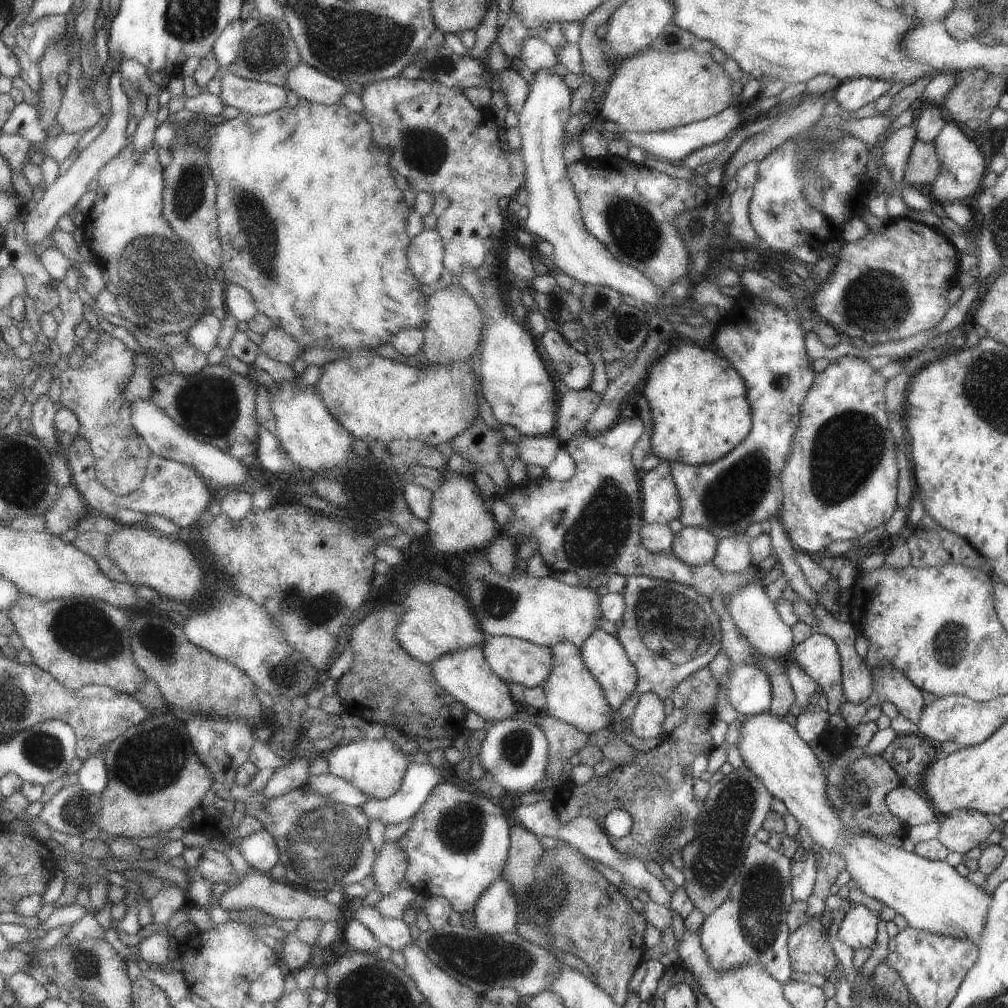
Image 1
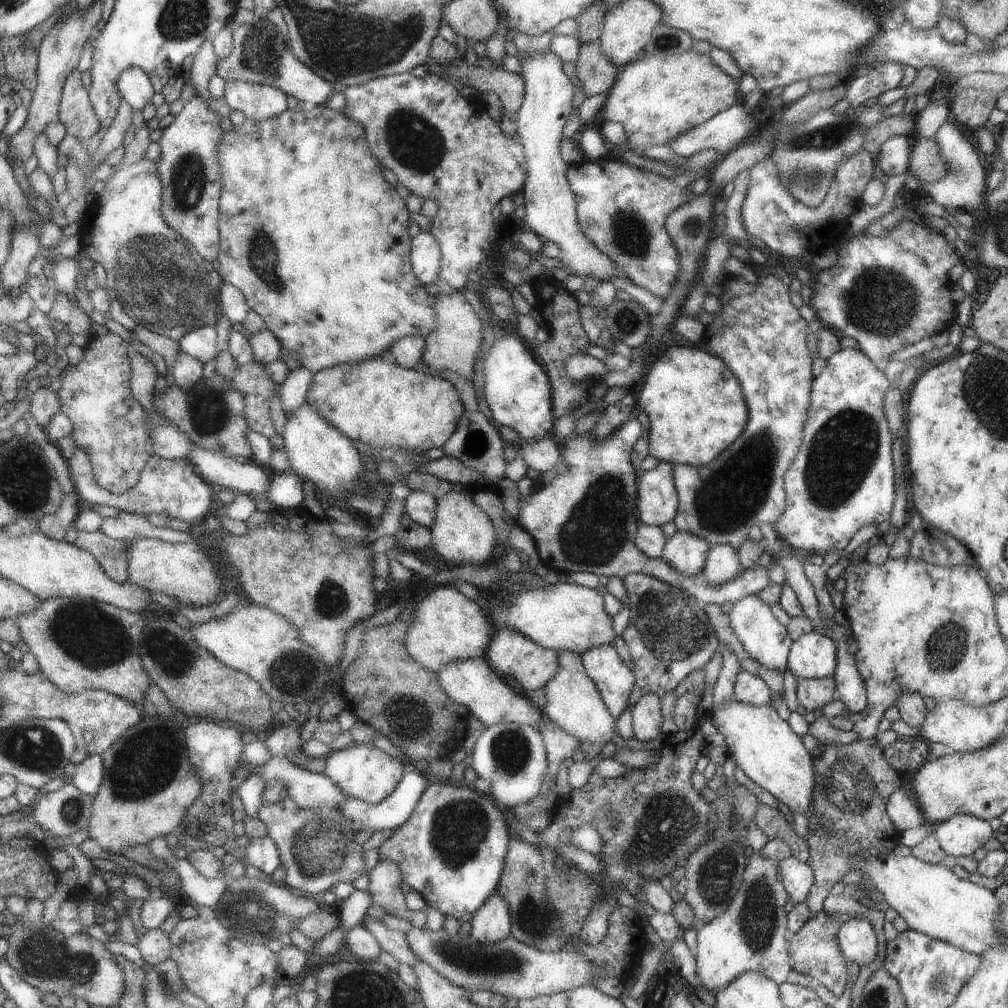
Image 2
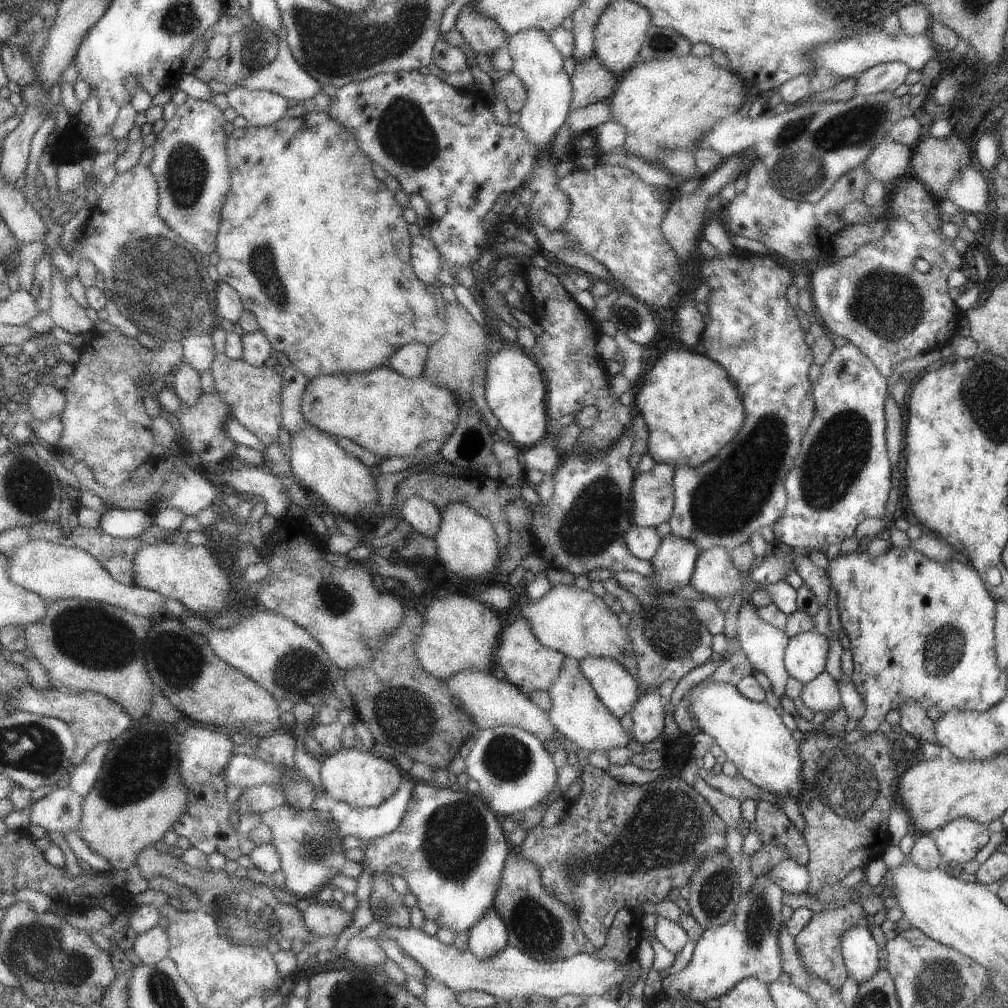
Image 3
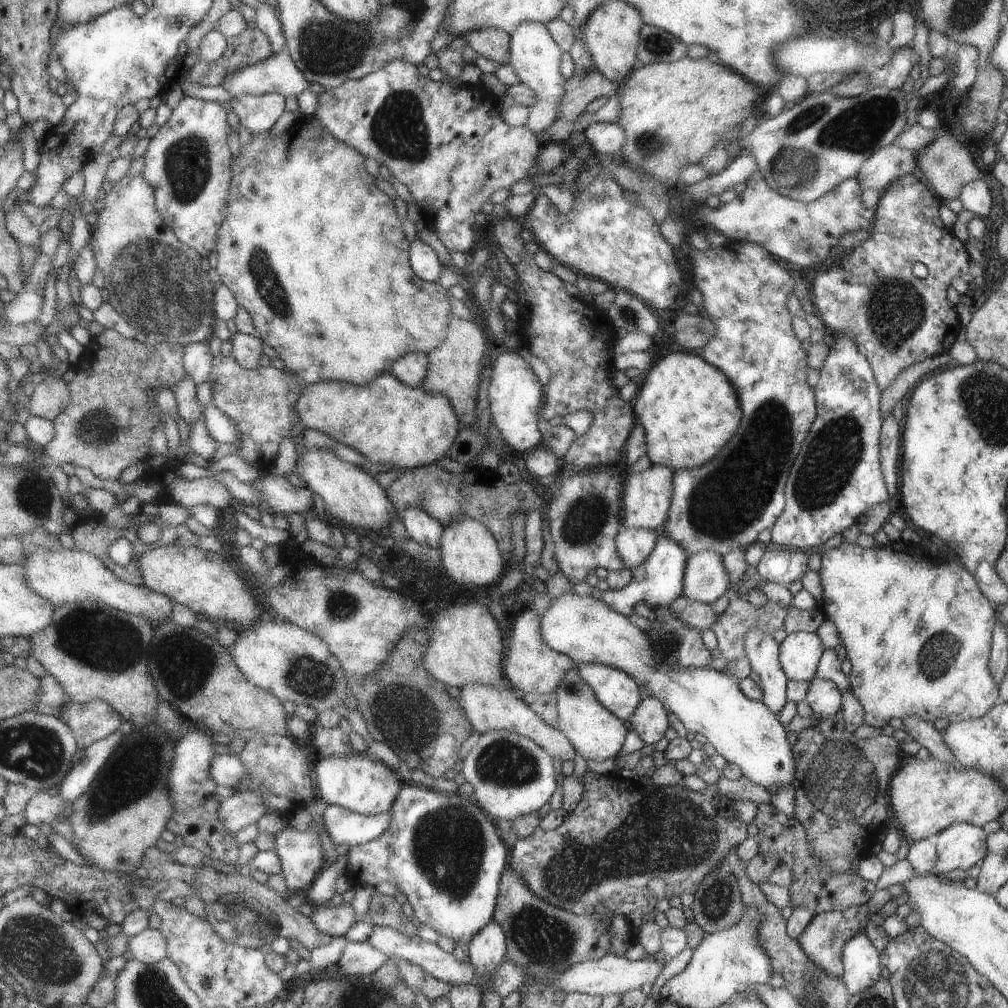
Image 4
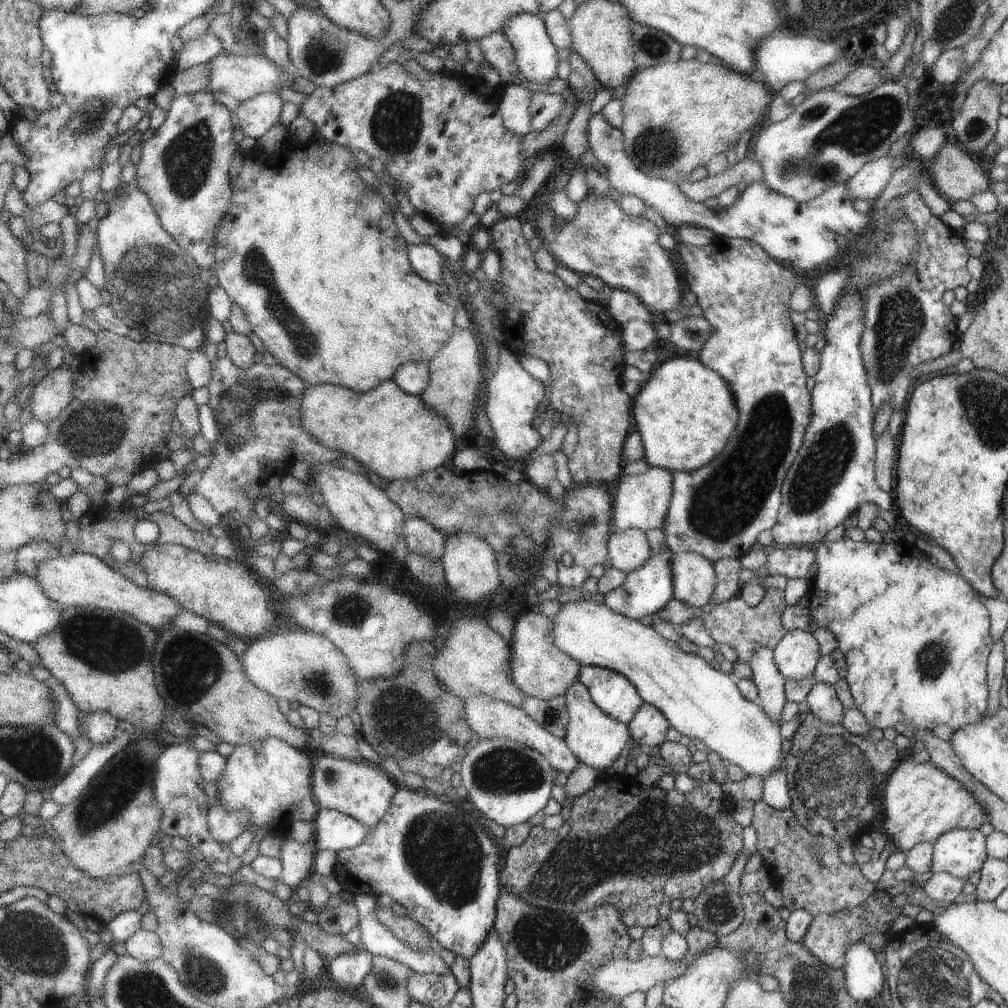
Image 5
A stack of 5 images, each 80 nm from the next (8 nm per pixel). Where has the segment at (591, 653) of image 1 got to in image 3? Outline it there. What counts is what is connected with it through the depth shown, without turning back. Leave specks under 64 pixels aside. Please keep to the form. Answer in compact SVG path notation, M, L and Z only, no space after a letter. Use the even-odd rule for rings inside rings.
M586 657L579 662L582 674L590 681L597 697L606 705L606 708L620 719L624 714L630 714L640 695L636 678L630 675L624 665L612 659L602 657Z

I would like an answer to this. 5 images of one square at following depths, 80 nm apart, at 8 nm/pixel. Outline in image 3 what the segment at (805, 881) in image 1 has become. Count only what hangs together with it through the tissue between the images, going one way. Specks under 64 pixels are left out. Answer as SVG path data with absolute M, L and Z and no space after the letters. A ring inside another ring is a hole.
M796 856L780 861L768 874L766 879L774 881L779 887L792 894L802 894L808 890L810 873L807 867L796 862Z

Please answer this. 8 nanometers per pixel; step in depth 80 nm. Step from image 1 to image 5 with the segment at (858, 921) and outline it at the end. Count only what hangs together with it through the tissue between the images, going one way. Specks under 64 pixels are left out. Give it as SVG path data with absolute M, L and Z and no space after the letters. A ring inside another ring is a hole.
M868 941L854 943L845 954L845 983L856 1003L869 1003L882 995L884 972Z

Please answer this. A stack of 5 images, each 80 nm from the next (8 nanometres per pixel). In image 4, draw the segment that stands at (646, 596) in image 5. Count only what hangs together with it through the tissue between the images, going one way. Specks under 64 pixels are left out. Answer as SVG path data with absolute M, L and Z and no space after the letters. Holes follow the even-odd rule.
M660 536L650 556L638 568L631 570L630 582L621 589L606 589L601 601L627 617L634 613L634 606L638 603L644 603L651 609L668 609L671 602L681 595L687 555L670 537Z

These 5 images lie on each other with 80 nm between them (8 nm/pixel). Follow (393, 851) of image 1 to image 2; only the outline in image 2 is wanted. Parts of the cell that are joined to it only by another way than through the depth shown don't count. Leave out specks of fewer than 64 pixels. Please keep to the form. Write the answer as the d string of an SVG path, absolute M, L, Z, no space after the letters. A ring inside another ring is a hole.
M382 859L376 863L369 872L369 885L372 905L384 908L387 914L400 917L402 920L409 918L409 910L404 901L405 895L400 889L403 876L395 862Z

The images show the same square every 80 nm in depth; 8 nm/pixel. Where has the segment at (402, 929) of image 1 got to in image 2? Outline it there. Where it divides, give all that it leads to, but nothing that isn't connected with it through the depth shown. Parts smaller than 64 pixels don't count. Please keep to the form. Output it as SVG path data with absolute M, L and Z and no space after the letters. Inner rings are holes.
M376 918L374 920L368 920L368 922L366 922L366 928L374 935L381 950L392 954L400 963L406 964L406 966L410 966L410 968L415 968L419 960L410 948L404 931L390 930L390 928L384 926L384 924Z

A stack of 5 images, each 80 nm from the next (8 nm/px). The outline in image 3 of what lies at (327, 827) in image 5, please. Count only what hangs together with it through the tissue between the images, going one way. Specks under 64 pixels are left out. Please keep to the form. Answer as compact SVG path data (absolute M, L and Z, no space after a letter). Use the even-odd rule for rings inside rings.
M406 775L397 794L389 798L378 808L360 808L342 801L332 802L329 814L330 819L336 821L336 826L340 829L343 838L346 838L346 836L356 836L356 838L361 838L366 843L372 839L388 835L389 832L396 830L400 826L402 818L404 818L408 811L409 800L412 799L417 782L418 780L412 776L409 777Z

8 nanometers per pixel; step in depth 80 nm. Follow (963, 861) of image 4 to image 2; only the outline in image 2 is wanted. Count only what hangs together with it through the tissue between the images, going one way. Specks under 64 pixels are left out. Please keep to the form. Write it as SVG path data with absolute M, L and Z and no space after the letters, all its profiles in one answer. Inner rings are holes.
M954 815L936 826L934 837L946 856L972 856L993 833L988 821L970 815Z

